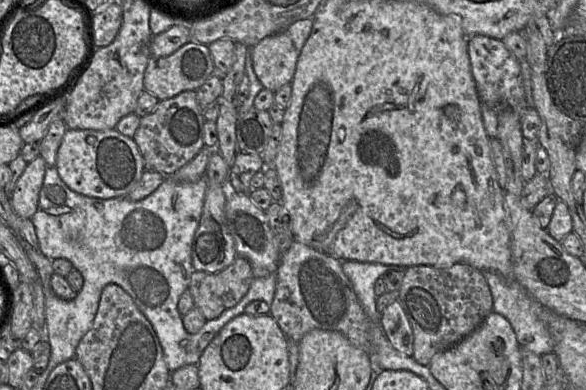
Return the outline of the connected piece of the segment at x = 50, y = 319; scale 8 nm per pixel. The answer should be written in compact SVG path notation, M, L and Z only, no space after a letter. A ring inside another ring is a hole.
M55 166L47 167L39 192L38 208L30 218L35 227L39 249L33 248L26 240L19 240L25 254L37 269L44 293L45 335L42 340L47 340L51 347L45 371L52 371L59 364L75 357L79 342L92 328L102 290L110 283L124 289L152 324L171 372L185 365L197 365L204 350L221 329L233 318L245 313L245 307L249 303L264 301L271 306L277 282L275 273L253 278L248 292L241 301L224 311L218 318L206 321L198 333L190 334L185 330L182 315L178 312L178 301L183 292L189 288L191 275L195 271L191 257L192 243L202 215L207 186L206 177L201 177L195 182L177 182L172 178L165 178L153 193L139 201L131 201L127 197L101 199L72 191L60 178ZM56 258L69 260L83 277L83 287L73 300L65 301L59 298L51 288L50 279L54 273L51 263Z

